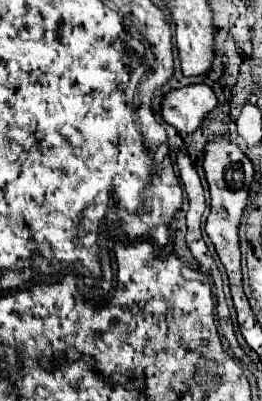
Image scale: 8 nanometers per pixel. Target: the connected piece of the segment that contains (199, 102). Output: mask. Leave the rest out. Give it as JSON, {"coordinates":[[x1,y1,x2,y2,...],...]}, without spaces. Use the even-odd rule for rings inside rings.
{"coordinates":[[192,84,166,94,162,100,162,118,180,134,194,134,216,106,218,98,210,86]]}

